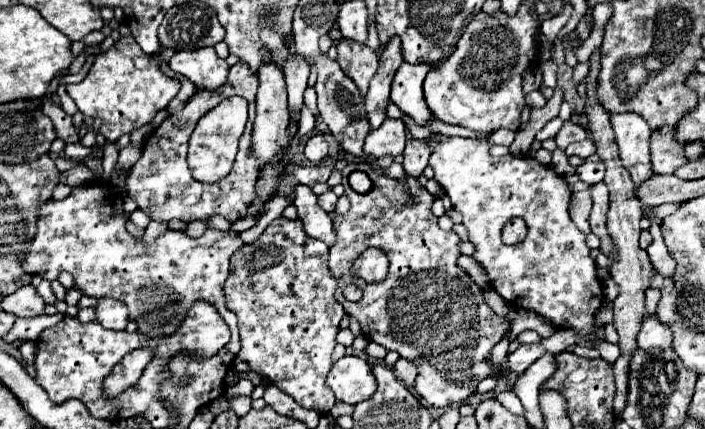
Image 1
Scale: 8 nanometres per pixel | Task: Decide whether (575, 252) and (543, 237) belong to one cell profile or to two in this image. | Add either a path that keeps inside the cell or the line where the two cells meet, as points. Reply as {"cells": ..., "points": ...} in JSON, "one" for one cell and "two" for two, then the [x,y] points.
{"cells":"one","points":[[558,254]]}

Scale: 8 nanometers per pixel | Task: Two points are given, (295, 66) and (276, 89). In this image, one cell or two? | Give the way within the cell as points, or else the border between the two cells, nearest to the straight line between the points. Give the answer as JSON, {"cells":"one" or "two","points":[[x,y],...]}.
{"cells":"two","points":[[283,70],[287,90],[288,112],[290,115],[290,120],[292,122]]}

